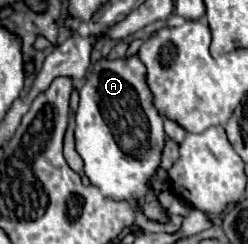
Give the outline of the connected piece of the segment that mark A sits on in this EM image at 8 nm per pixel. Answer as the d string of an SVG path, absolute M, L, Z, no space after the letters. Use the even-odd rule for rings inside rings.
M138 56L128 60L98 60L90 66L86 84L80 90L80 106L76 112L76 152L84 160L84 174L106 198L138 202L140 212L152 220L166 224L168 210L158 202L158 194L150 186L166 144L164 120L152 106L146 86L146 68Z

